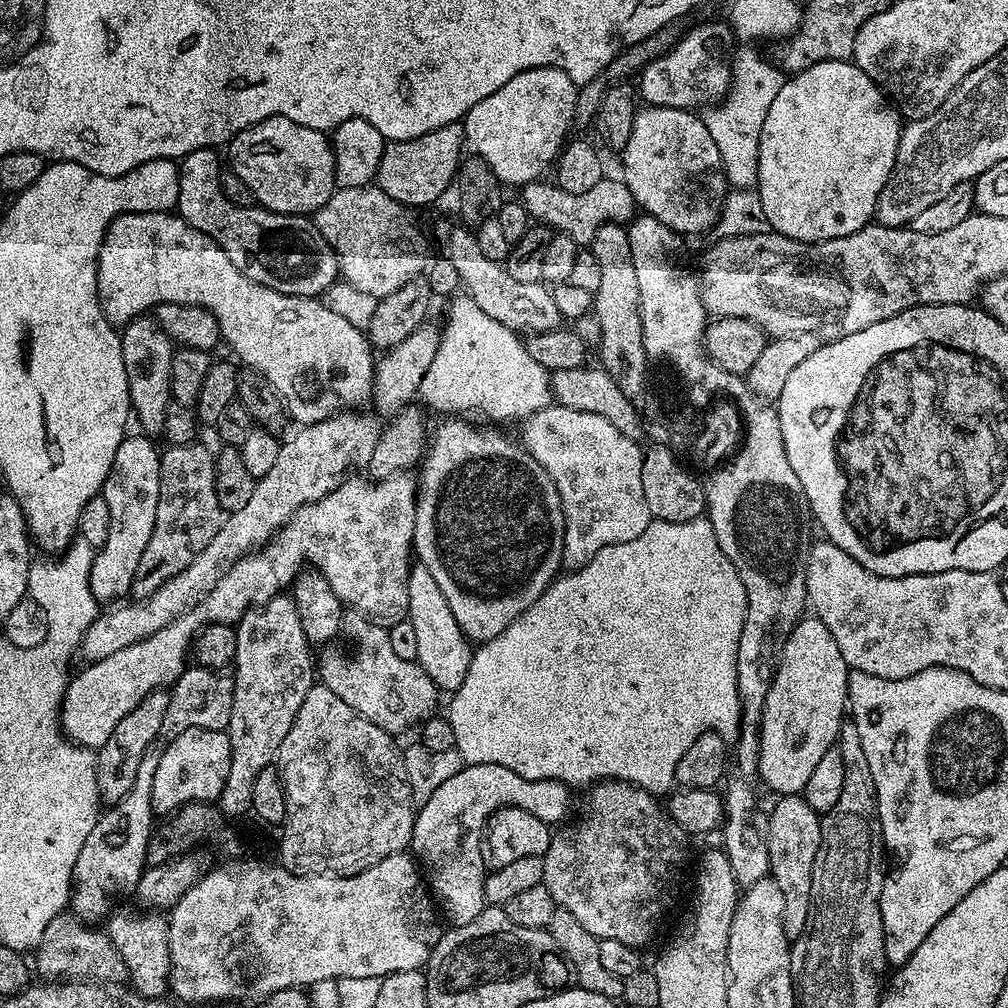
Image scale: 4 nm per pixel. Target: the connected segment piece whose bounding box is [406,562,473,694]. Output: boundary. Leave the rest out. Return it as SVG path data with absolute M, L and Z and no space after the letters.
M419 562L413 563L408 573L406 618L414 626L418 645L416 663L422 666L422 670L426 670L441 693L451 694L459 690L462 682L466 682L466 670L470 670L473 649L466 643L466 637L457 626L454 614L450 614L450 602L446 602L446 594L438 590L438 582L434 582L430 570L426 570Z

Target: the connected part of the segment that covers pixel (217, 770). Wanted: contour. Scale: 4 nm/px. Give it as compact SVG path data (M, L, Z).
M191 728L178 734L178 738L166 746L158 762L158 770L154 770L153 813L172 814L184 804L192 804L195 800L219 801L222 786L226 786L226 774L230 774L230 738L227 731Z

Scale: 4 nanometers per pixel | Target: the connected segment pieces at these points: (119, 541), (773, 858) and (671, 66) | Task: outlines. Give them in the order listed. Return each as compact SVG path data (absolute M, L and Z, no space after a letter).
M125 435L118 446L102 489L106 506L110 506L110 534L106 534L104 546L95 549L92 557L90 590L97 602L120 602L131 593L134 570L138 570L138 561L146 551L146 542L150 542L154 514L158 514L160 452L148 441L151 439L147 435L132 435Z
M803 795L780 796L777 804L768 812L768 853L770 854L770 879L778 882L778 890L782 890L782 930L786 930L789 941L795 942L800 937L808 921L812 909L812 875L814 874L814 858L818 858L818 846L822 842L820 822L821 813L810 810Z
M727 23L694 25L685 36L681 35L668 51L656 56L650 63L644 65L638 76L640 79L640 84L638 83L639 99L645 105L654 108L700 110L705 106L715 105L732 86L730 53L733 48L734 33Z

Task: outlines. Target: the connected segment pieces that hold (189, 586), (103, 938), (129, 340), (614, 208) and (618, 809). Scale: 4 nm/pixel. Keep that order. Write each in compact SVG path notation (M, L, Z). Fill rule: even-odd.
M340 410L317 424L297 427L295 429L297 432L289 440L285 439L281 443L274 467L257 479L254 495L246 501L246 506L242 506L242 510L234 510L223 517L219 530L214 534L214 538L210 538L206 550L202 550L202 554L198 554L198 558L194 558L194 562L190 562L190 566L186 566L182 574L174 574L169 580L162 582L162 586L158 586L154 594L133 599L131 601L133 604L124 602L119 606L109 607L112 608L109 612L101 611L96 621L86 630L78 649L79 655L81 657L84 655L85 661L88 662L110 658L110 654L115 654L117 650L126 650L126 646L134 646L134 642L142 642L150 634L162 630L162 626L166 626L174 618L178 618L182 613L194 607L215 586L220 575L233 560L238 560L241 556L247 556L257 548L264 547L299 508L315 500L321 500L323 496L333 492L353 470L360 470L367 466L380 437L381 421L376 421L372 416L351 416L348 412L351 411Z
M74 914L53 916L50 926L42 930L42 942L34 949L34 972L48 982L69 980L94 980L97 982L127 981L126 962L110 942L107 931L79 920ZM68 915L68 916L67 916Z
M143 315L123 325L120 332L120 345L122 346L122 362L126 366L126 382L130 386L131 415L135 423L137 420L145 428L141 428L145 433L163 433L168 406L173 403L170 382L173 342L157 326L155 319Z
M605 178L595 184L583 194L570 194L570 190L562 190L555 183L533 182L523 185L522 203L533 221L543 222L551 228L553 233L561 232L581 246L591 245L594 234L598 234L598 226L603 224L623 224L637 215L636 200L630 194L627 184L623 179Z
M601 780L591 785L589 792L592 793L588 796L588 813L585 814L584 821L577 828L560 826L552 832L552 841L542 857L544 861L543 884L546 886L546 890L550 890L557 906L570 910L570 914L574 914L574 918L578 918L578 923L586 926L586 930L590 930L590 934L594 934L597 940L614 938L618 942L626 942L626 946L631 948L643 949L644 944L650 943L652 935L659 930L664 915L672 908L672 895L675 894L676 887L680 884L680 871L683 870L684 859L688 856L690 837L687 832L682 830L682 826L678 826L678 822L674 822L674 818L668 812L667 807L663 803L659 804L656 801L659 799L645 788L639 788L636 784L629 784L627 780Z

